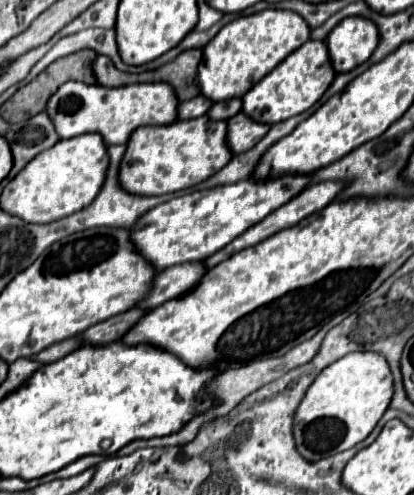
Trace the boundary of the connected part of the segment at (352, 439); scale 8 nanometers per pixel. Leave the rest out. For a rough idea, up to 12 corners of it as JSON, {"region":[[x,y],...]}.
{"region":[[387,360],[325,366],[293,418],[305,460],[369,436],[393,396]]}

